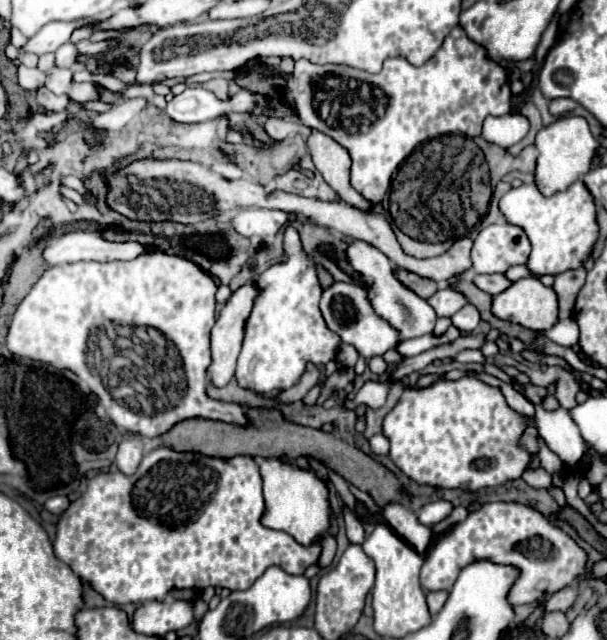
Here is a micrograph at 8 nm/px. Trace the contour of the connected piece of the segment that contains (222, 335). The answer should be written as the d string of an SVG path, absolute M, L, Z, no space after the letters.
M253 284L241 286L237 292L233 292L231 300L225 304L225 308L221 310L221 316L217 318L217 324L213 326L213 332L211 332L213 362L207 368L207 378L217 388L223 388L235 376L235 360L237 360L239 350L241 350L241 340L243 340L243 332L245 332L245 320L249 318L249 312L251 312L251 306L253 306L253 300L255 300L257 294L259 294L259 290Z

